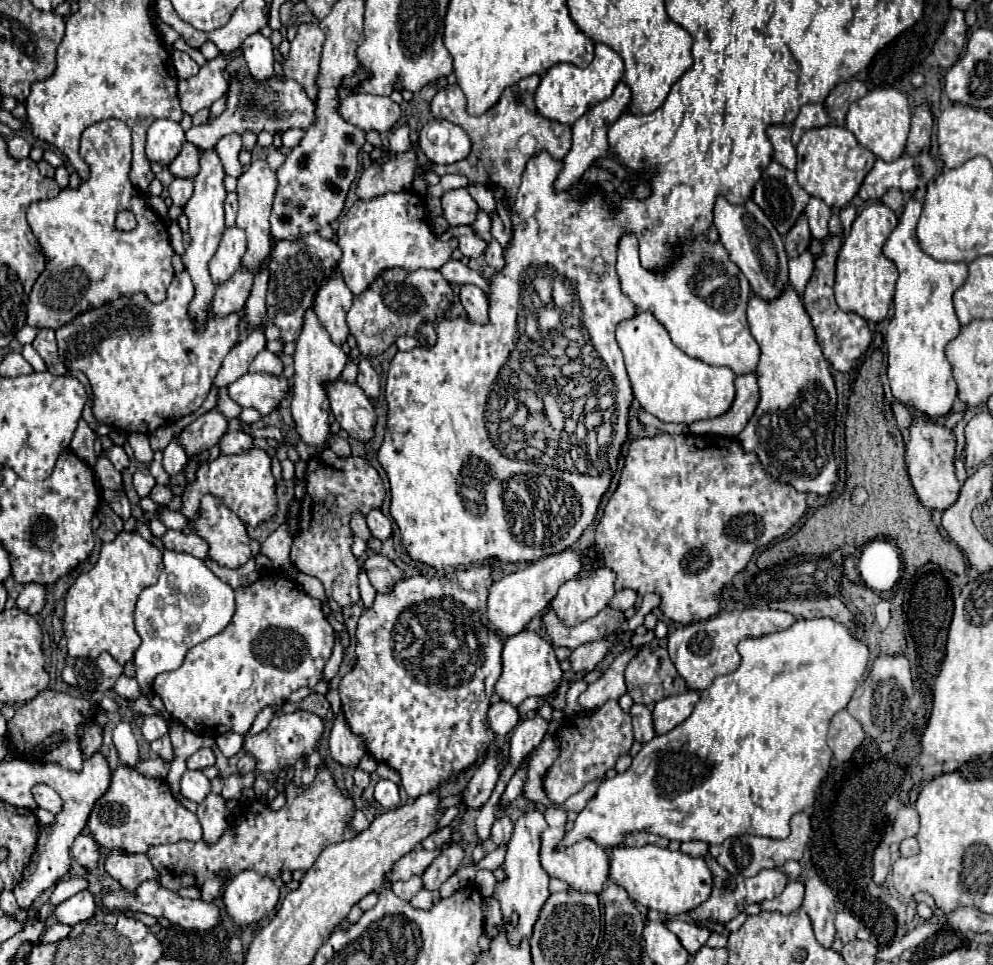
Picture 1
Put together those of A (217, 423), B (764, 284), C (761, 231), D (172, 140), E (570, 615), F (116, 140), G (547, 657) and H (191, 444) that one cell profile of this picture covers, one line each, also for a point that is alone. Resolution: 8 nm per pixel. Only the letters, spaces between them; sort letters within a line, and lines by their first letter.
A H
B C
D
E
F
G

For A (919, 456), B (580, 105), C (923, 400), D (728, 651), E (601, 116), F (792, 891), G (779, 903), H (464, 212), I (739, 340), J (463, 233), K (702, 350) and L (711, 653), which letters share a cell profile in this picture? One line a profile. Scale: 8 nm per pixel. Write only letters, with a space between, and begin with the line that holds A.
A
B
C
D L
E
F G
H
I K
J

